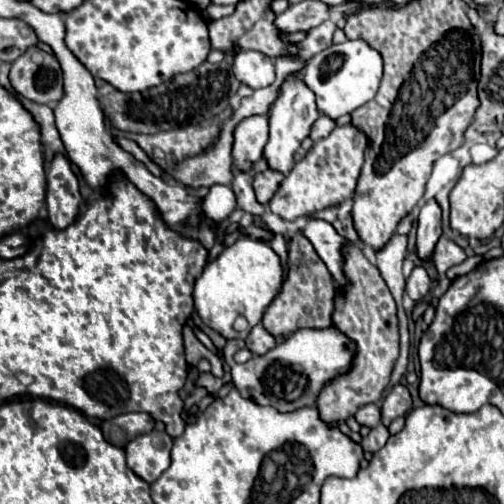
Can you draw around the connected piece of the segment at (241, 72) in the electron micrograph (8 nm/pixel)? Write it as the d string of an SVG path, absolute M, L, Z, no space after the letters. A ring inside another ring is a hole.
M239 51L233 63L235 77L251 89L267 87L275 81L273 59L259 51Z

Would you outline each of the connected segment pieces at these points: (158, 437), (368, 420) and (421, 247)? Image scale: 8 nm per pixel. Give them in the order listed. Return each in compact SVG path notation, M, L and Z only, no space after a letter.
M155 429L151 433L137 435L125 445L129 469L147 483L157 481L171 465L171 445L173 439L165 431Z
M369 403L369 405L363 405L359 407L359 411L355 413L355 419L359 425L367 425L367 427L375 427L379 421L381 421L381 413L379 413L379 407Z
M431 199L421 207L419 227L417 227L417 255L421 261L431 261L435 243L441 237L441 209Z

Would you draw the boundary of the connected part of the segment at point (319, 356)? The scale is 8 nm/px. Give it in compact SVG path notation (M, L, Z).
M335 327L327 329L299 329L281 345L251 361L231 365L231 377L243 397L259 405L273 405L279 411L295 411L305 405L315 405L323 383L347 373L353 359L353 343Z

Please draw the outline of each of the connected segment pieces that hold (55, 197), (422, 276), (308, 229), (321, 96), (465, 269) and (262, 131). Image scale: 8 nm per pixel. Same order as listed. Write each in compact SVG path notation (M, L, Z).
M57 153L51 159L47 173L47 211L49 223L55 229L69 227L83 203L83 195L79 189L79 179L71 169L71 161Z
M415 267L411 277L407 279L407 287L405 287L405 293L413 299L413 301L421 301L431 289L431 281L429 281L429 275L425 271L425 267Z
M305 217L299 233L311 241L311 245L315 247L319 257L327 263L333 279L339 285L345 285L345 275L341 271L341 247L345 243L345 239L333 229L333 225L327 221L321 221L321 219Z
M363 39L331 45L325 51L311 57L303 69L303 81L315 93L319 111L329 115L331 119L337 119L345 113L353 113L363 103L371 101L379 89L381 75L383 57Z
M480 255L468 257L463 263L450 268L446 275L450 280L453 280L477 268L477 265L480 265L483 261L484 258Z
M253 115L243 119L235 129L233 143L235 171L253 175L255 163L263 157L265 143L267 143L267 115Z

